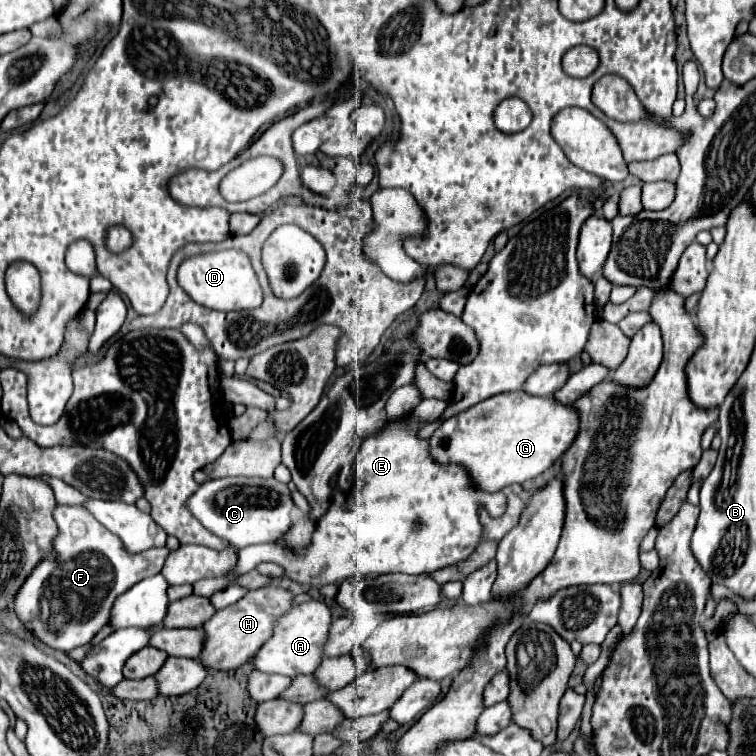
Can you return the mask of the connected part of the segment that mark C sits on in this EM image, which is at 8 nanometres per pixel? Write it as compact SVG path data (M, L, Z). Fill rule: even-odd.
M225 477L205 481L187 501L187 507L207 529L211 529L211 533L241 549L255 543L273 543L285 535L291 527L291 511L295 509L295 503L289 487L275 477Z

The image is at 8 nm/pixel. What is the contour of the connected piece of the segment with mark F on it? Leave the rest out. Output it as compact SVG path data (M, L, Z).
M57 505L53 517L59 533L45 559L53 559L57 565L35 565L19 593L15 593L15 613L43 643L53 649L71 651L91 643L101 627L107 625L111 607L121 593L133 587L135 581L157 575L163 569L169 549L155 547L149 553L129 555L119 537L77 505Z

